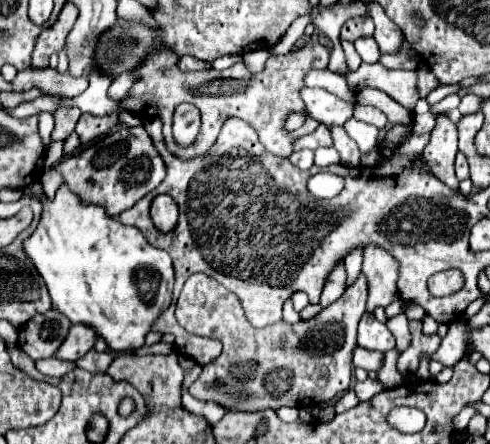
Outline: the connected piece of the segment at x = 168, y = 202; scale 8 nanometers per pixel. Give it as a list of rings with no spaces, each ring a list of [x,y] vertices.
[[[157,196],[151,204],[151,218],[153,218],[153,224],[161,230],[161,232],[169,232],[175,228],[177,224],[177,204],[171,196]]]

